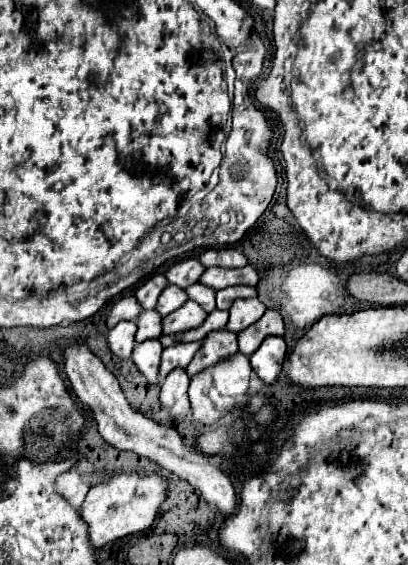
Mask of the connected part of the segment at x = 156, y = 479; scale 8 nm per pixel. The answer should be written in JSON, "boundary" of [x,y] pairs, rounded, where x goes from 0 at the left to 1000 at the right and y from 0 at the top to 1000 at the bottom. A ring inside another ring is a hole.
{"boundary":[[[292,837],[277,841],[267,855],[243,855],[223,862],[208,880],[208,890],[199,894],[199,915],[218,929],[223,965],[252,968],[306,947],[365,936],[380,926],[400,887],[409,883],[409,858],[414,851],[385,837]]]}

